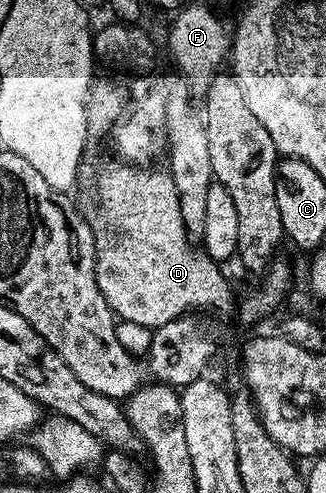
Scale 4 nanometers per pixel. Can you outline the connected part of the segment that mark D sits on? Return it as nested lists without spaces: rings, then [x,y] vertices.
[[[118,164],[119,166],[107,166],[103,171],[100,172],[99,175],[95,178],[95,194],[99,199],[95,202],[95,218],[93,217],[93,226],[95,229],[95,279],[97,280],[97,294],[98,297],[104,298],[104,300],[109,304],[109,308],[111,309],[111,313],[115,315],[116,319],[122,321],[133,321],[135,324],[141,324],[148,326],[150,328],[158,328],[160,326],[164,326],[165,324],[169,324],[173,320],[177,320],[178,318],[184,317],[188,312],[207,312],[203,310],[216,310],[219,314],[227,314],[232,313],[233,310],[233,302],[231,306],[231,286],[227,283],[227,278],[223,275],[224,267],[220,265],[220,263],[214,262],[212,258],[209,257],[206,250],[202,248],[196,248],[194,250],[191,247],[191,242],[193,242],[192,235],[188,234],[187,229],[185,228],[185,220],[181,220],[181,200],[177,200],[177,188],[173,184],[173,180],[171,179],[170,173],[166,169],[163,170],[151,170],[155,168],[148,168],[143,164]]]

